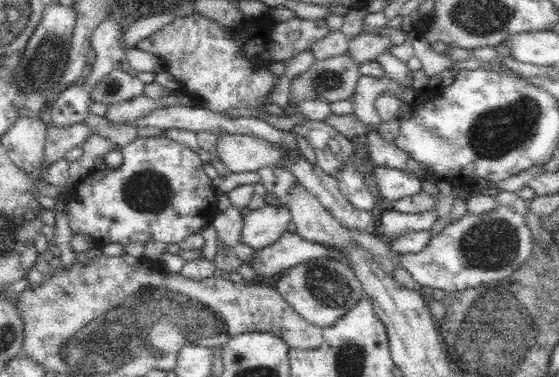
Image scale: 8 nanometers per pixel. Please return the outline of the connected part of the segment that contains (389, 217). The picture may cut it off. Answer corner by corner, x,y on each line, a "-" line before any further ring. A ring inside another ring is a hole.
386,209
380,214
381,232
385,238
389,238
390,241
386,243
389,244
404,232
429,230
435,222
435,217
435,209
420,213

